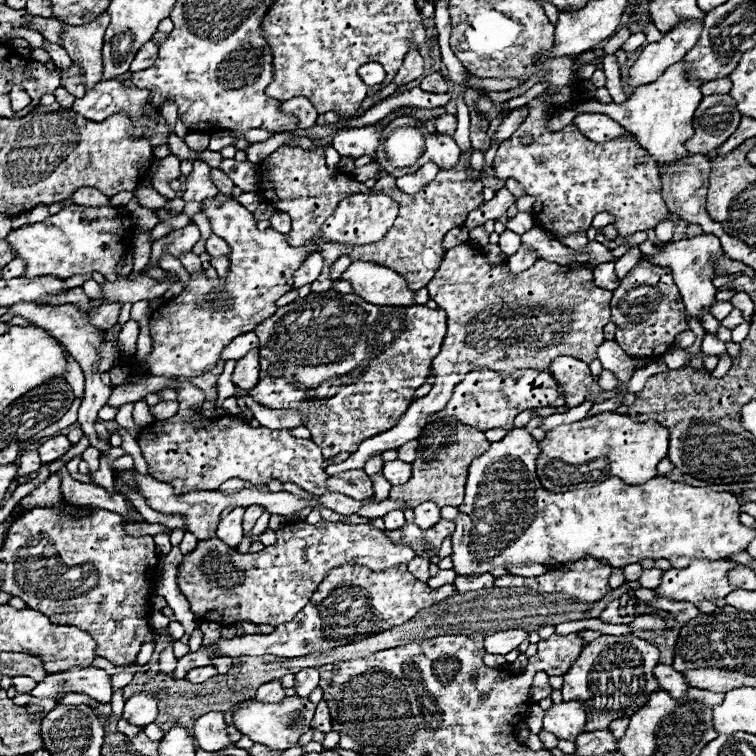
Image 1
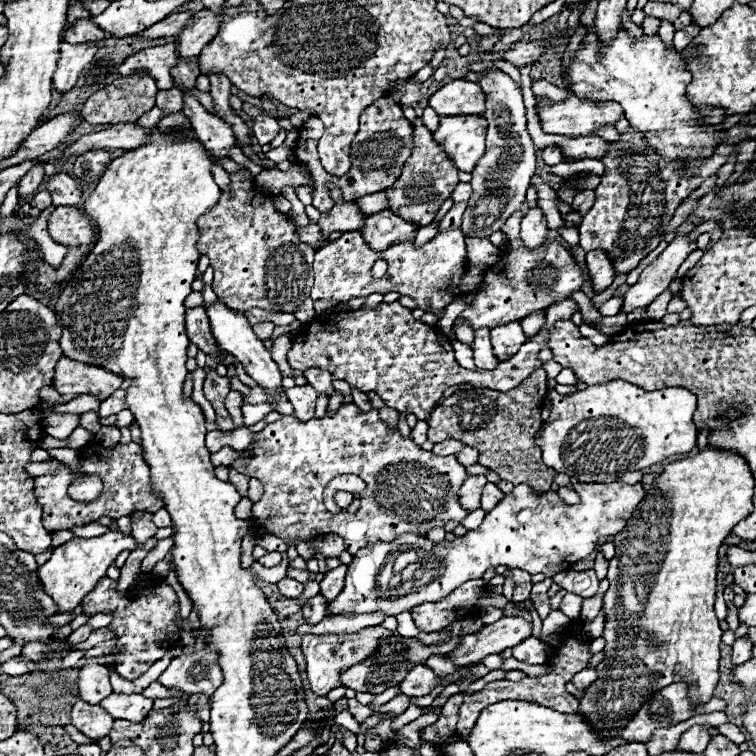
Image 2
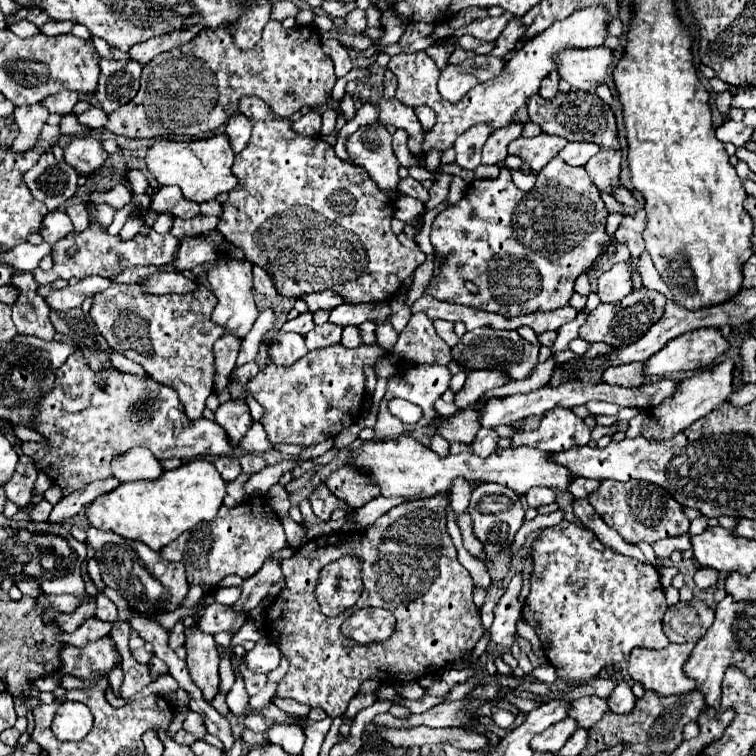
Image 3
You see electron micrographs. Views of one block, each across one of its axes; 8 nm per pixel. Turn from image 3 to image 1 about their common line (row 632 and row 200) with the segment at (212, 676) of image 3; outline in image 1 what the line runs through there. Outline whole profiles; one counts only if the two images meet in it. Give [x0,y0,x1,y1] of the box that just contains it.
[182,160,218,202]

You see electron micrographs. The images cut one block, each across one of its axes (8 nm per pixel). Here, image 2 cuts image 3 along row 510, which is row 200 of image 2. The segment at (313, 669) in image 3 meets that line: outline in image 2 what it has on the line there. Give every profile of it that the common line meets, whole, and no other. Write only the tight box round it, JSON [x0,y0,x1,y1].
[384,117,458,228]

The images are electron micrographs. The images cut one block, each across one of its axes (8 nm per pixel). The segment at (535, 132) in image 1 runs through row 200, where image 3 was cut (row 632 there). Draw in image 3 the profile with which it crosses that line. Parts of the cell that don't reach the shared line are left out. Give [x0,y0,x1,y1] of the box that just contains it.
[524,520,670,682]

